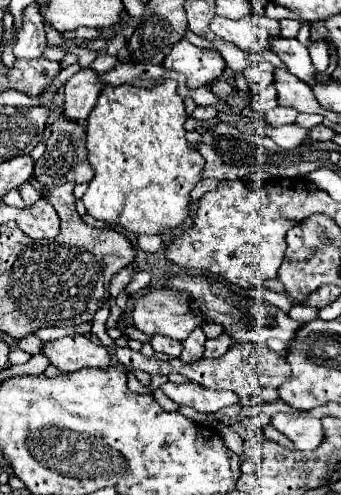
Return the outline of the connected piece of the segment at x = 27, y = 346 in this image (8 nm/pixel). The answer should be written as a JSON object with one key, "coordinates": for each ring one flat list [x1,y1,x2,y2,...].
{"coordinates":[[32,336,32,338,24,338,24,340,16,340,16,344,18,344,24,352,28,352,30,356,34,356,34,354,40,354,44,342,42,342,38,336]]}

